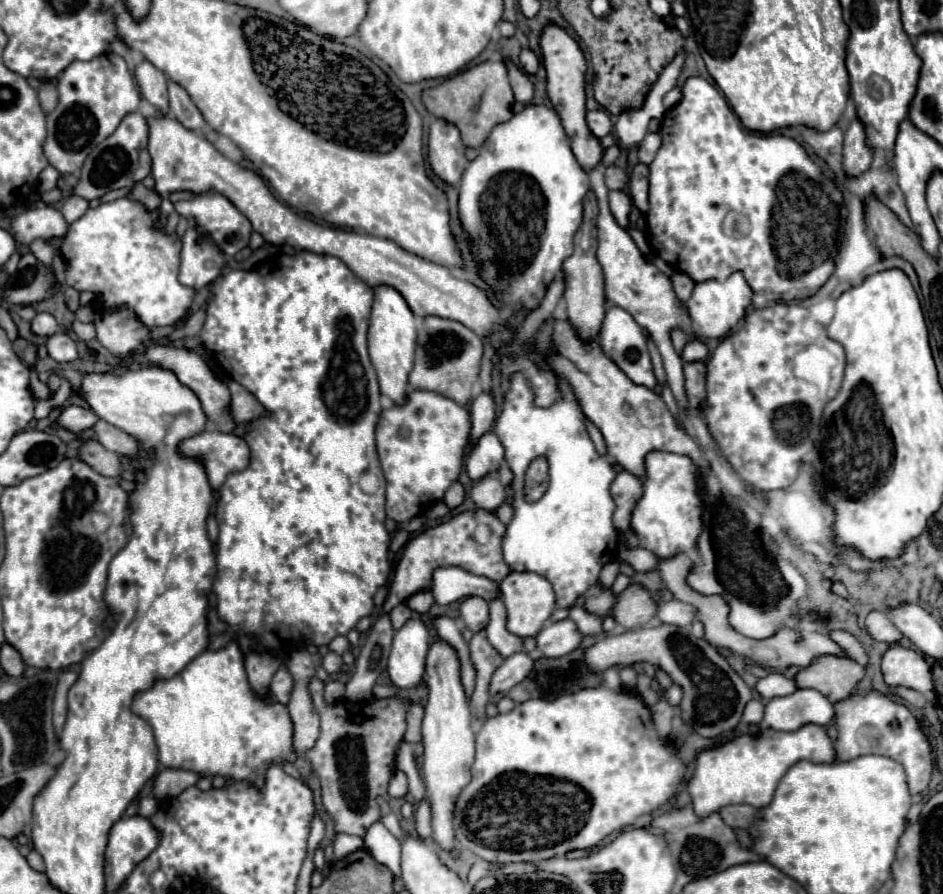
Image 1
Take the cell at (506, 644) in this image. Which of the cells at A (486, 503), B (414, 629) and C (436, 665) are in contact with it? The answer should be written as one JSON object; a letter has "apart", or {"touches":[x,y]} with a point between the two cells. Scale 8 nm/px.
{"A":"apart","B":"apart","C":"apart"}

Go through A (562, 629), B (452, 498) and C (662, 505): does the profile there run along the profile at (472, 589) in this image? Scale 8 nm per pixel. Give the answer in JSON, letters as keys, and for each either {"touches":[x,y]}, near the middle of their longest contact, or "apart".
{"A":"apart","B":"apart","C":"apart"}

